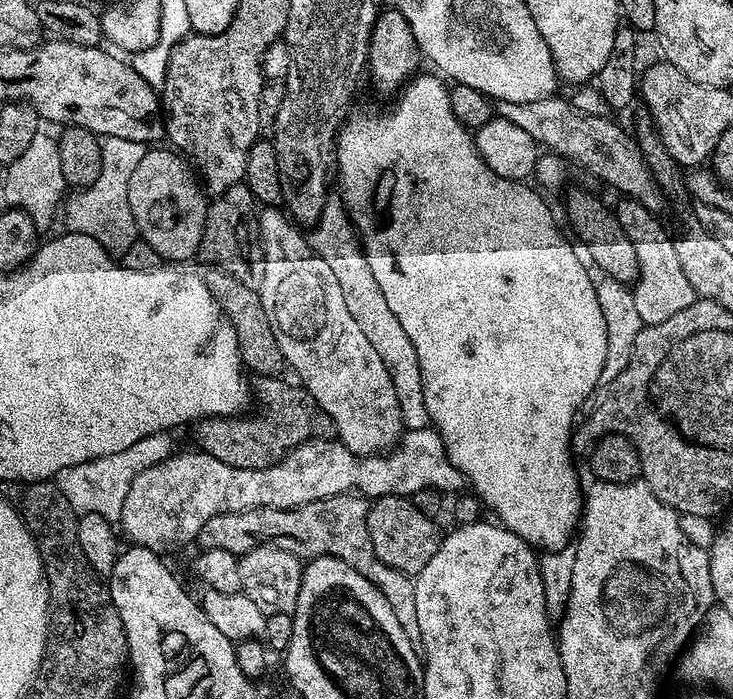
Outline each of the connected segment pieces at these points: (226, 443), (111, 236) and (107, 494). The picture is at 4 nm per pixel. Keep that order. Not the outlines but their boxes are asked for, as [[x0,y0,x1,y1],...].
[[194,376,336,470],[62,136,146,258],[55,432,173,522]]

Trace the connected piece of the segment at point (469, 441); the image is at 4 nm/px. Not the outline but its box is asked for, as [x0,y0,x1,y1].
[334,75,606,550]

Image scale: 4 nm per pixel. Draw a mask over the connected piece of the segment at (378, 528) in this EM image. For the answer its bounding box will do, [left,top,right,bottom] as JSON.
[367,496,443,576]

